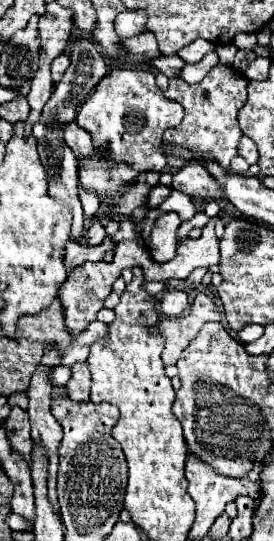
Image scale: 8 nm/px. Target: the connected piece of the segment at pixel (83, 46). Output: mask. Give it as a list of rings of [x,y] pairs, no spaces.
[[[77,39],[73,41],[71,45],[71,67],[69,71],[63,75],[61,83],[55,85],[55,91],[51,95],[51,99],[45,103],[43,107],[43,113],[41,113],[41,119],[35,123],[33,127],[33,135],[37,139],[37,149],[39,149],[39,155],[41,155],[41,161],[43,161],[43,167],[47,171],[47,179],[49,179],[49,195],[53,199],[59,199],[63,201],[65,205],[69,205],[71,213],[73,213],[73,227],[71,227],[71,237],[73,241],[79,241],[83,239],[83,227],[85,227],[85,217],[83,217],[83,207],[79,203],[79,197],[77,197],[77,171],[79,171],[79,163],[73,155],[73,151],[69,151],[69,147],[65,147],[65,141],[61,139],[63,135],[63,127],[71,121],[75,121],[77,117],[77,111],[81,107],[81,103],[85,103],[85,99],[93,93],[93,89],[97,87],[97,83],[107,77],[107,65],[105,65],[105,59],[101,57],[101,53],[97,51],[95,43],[87,41],[87,39]]]

